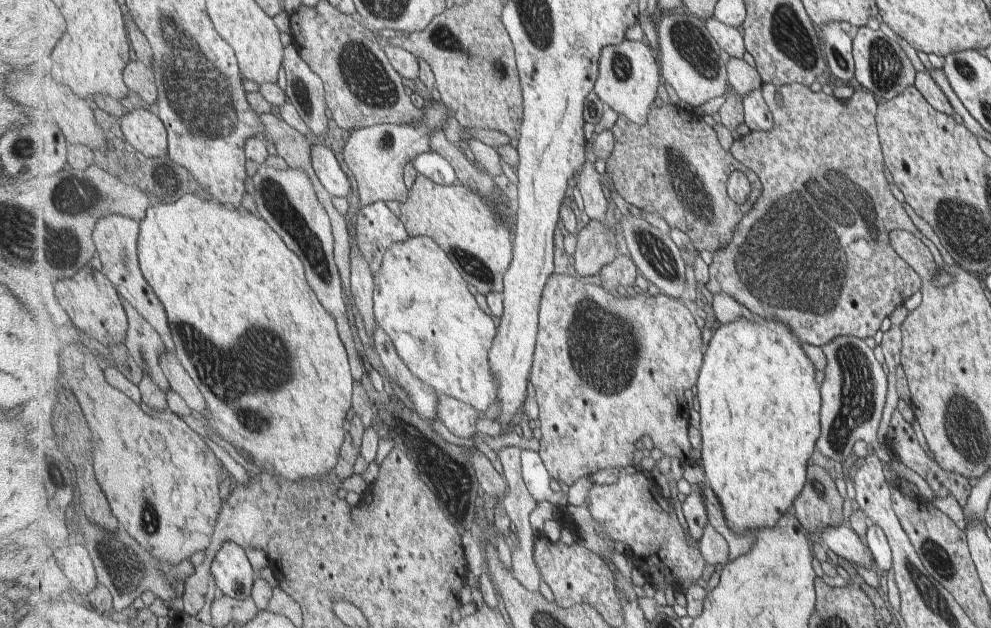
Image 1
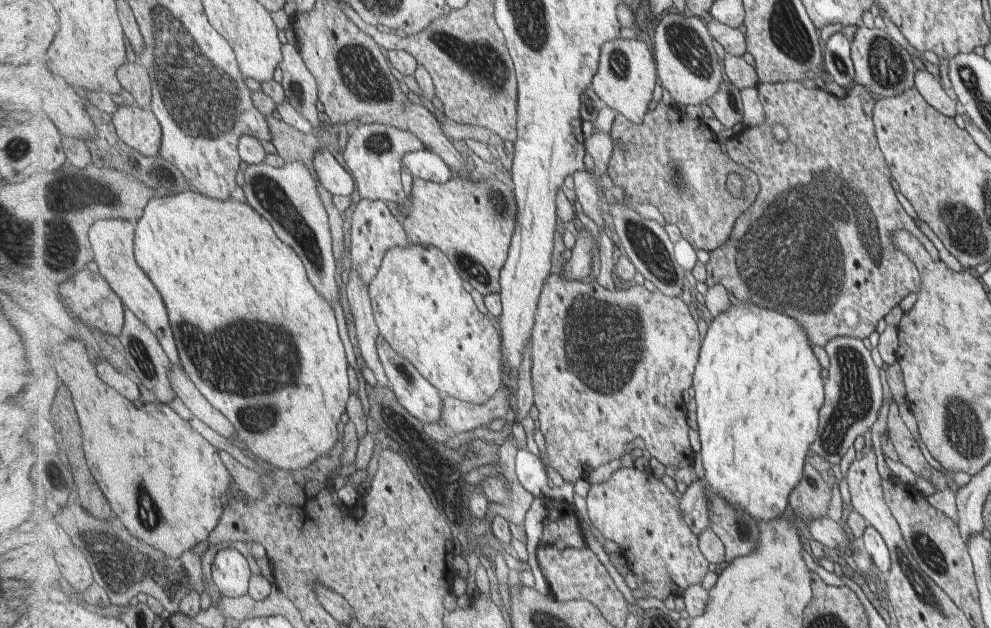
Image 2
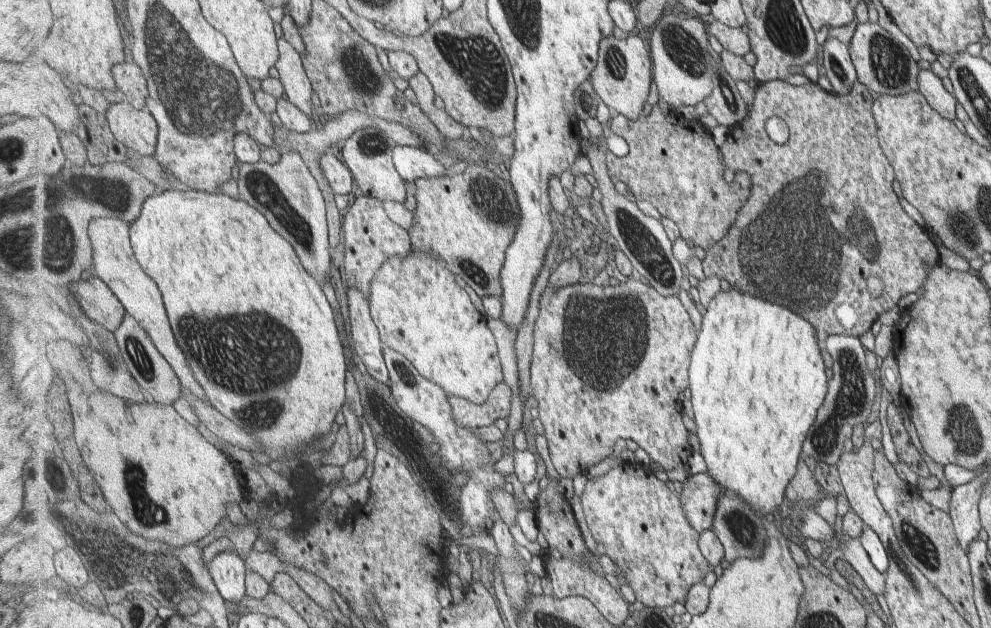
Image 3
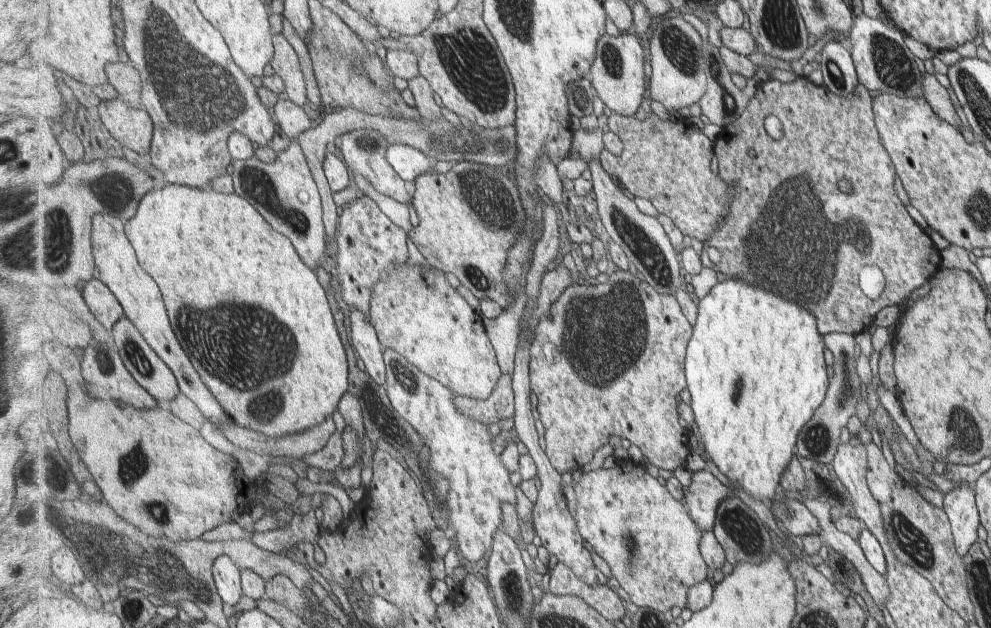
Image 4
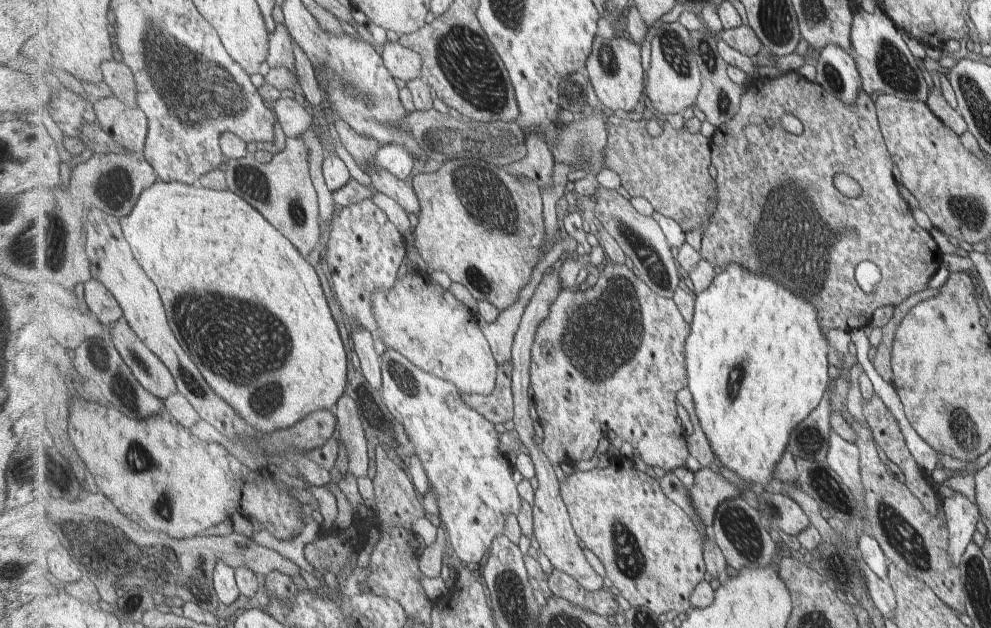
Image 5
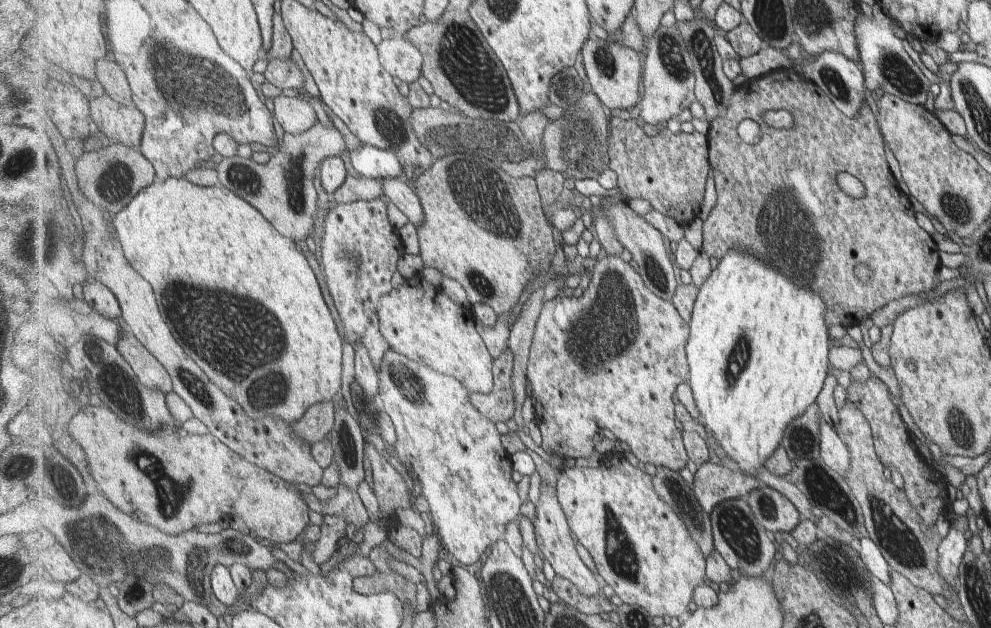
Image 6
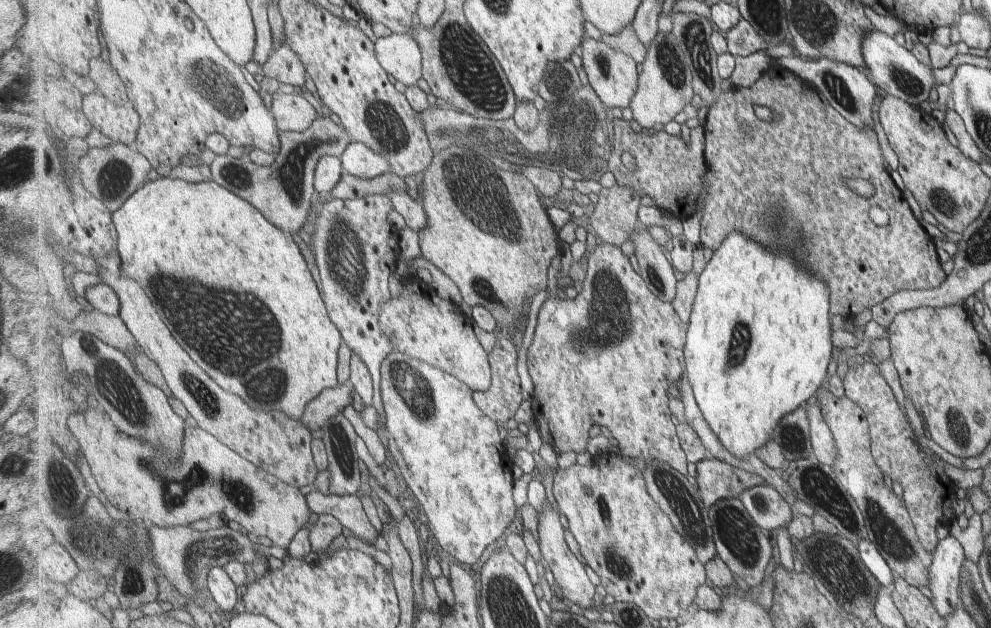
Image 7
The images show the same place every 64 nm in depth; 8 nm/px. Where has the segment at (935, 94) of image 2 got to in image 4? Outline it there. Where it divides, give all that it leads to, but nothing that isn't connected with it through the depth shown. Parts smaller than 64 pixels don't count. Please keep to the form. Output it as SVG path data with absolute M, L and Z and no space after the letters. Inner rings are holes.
M924 72L923 74L922 97L941 120L945 120L955 128L962 126L957 114L953 111L947 90L939 84L933 73Z

